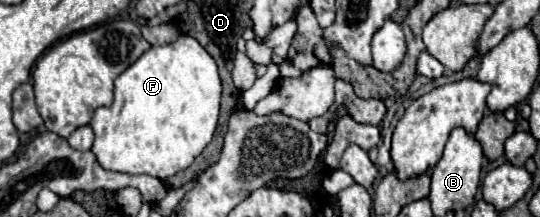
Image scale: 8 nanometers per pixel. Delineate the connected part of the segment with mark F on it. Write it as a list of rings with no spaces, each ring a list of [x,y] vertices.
[[[190,35],[150,47],[114,81],[114,101],[94,111],[92,151],[108,171],[146,173],[166,179],[192,161],[212,141],[218,123],[222,84],[212,55]]]

